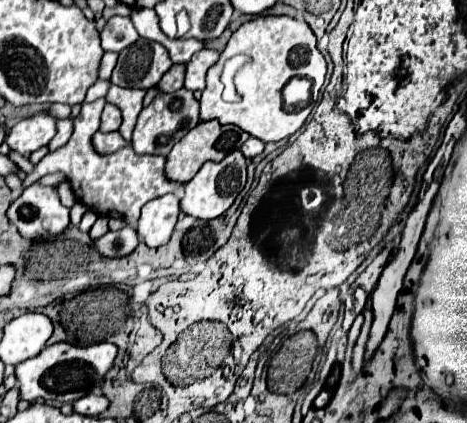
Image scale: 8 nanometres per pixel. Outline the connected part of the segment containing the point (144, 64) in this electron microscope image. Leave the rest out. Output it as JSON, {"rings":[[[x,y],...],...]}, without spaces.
{"rings":[[[137,39],[131,47],[119,53],[111,83],[147,91],[159,83],[159,79],[171,69],[171,65],[173,63],[163,45],[149,39]]]}

